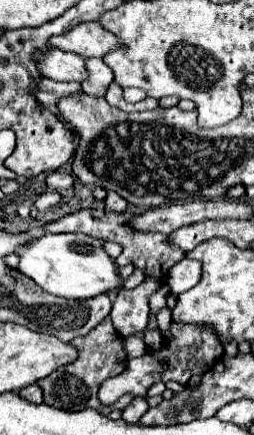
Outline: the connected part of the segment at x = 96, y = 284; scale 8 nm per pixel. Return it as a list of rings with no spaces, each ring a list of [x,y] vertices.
[[[83,233],[45,235],[33,241],[19,251],[19,271],[47,293],[65,299],[93,299],[95,295],[105,295],[123,287],[119,267],[115,259],[105,253],[103,241]]]

